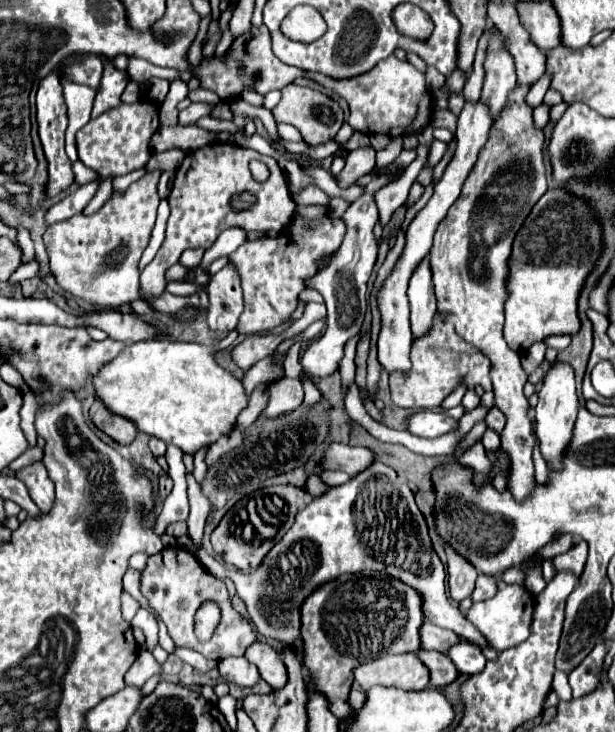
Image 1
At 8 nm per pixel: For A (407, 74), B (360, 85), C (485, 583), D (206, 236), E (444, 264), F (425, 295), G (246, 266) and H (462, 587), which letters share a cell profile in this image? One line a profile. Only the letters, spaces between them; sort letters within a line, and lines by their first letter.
A B
C
D
E
F
G
H

